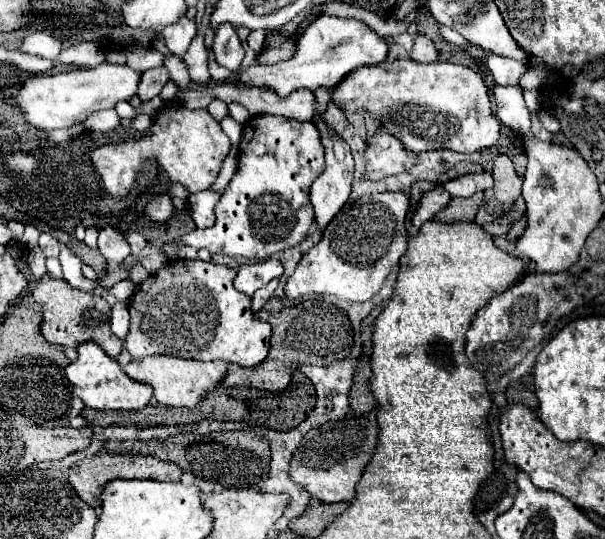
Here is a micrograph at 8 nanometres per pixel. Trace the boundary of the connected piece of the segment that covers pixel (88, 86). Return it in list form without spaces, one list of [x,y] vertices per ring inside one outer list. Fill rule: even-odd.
[[[101,63],[95,69],[39,75],[29,79],[21,87],[17,95],[17,107],[23,111],[25,119],[39,131],[67,129],[83,123],[95,111],[115,107],[115,103],[121,99],[123,101],[133,99],[137,95],[139,81],[141,81],[139,71],[133,71],[129,65],[111,65],[111,63]]]

